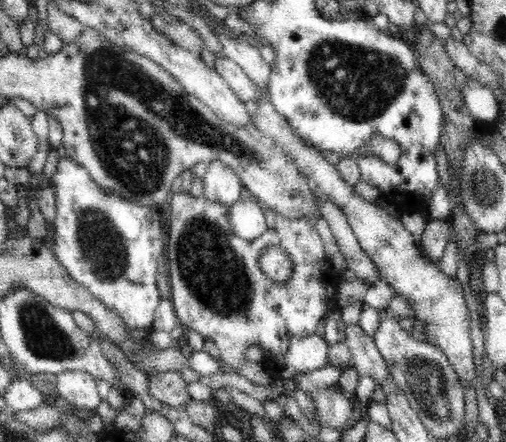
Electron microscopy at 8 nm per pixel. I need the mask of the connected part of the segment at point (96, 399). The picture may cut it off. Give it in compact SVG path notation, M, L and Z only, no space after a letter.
M68 370L56 375L57 397L78 411L95 411L102 399L89 372Z

